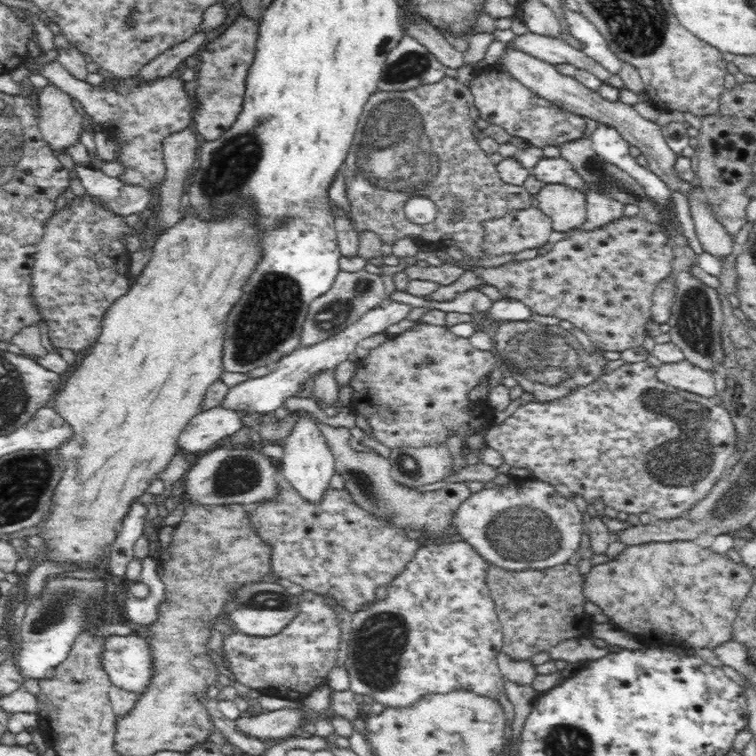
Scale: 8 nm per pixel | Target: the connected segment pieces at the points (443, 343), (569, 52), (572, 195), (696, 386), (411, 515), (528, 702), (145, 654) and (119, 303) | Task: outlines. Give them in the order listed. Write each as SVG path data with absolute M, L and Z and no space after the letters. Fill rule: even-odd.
M429 323L416 324L410 331L389 337L356 364L357 369L349 382L353 390L349 402L350 411L355 417L364 417L370 435L387 448L445 444L448 436L454 432L462 441L470 435L479 435L484 439L492 425L495 411L485 401L470 402L468 394L493 371L496 364L496 356L491 350L482 351L472 347L468 339L456 336L447 327Z
M529 32L529 34L517 35L513 40L505 43L506 48L524 50L527 54L554 66L558 64L573 65L577 70L581 69L596 75L602 82L610 80L613 75L608 68L600 65L582 50L572 48L561 37L552 38Z
M545 184L536 194L542 212L553 220L553 230L564 232L580 228L586 219L585 196L565 184Z
M686 358L677 363L662 363L656 376L670 388L702 397L712 396L717 391L712 372L694 365Z
M321 424L321 429L332 449L336 473L344 479L344 488L353 494L358 505L377 516L392 517L402 528L412 530L429 528L429 537L442 539L447 536L445 531L449 526L452 512L471 496L470 486L467 483L452 483L450 488L435 492L418 492L392 479L389 459L370 450L350 447L348 445L348 440L351 439L349 429L334 428L326 424Z
M507 679L503 680L503 690L514 706L514 721L511 729L515 737L521 734L526 716L532 712L532 706L539 694L532 693L529 686L519 685Z
M110 635L106 640L105 669L110 675L112 684L132 692L135 695L142 695L152 684L156 671L156 660L154 660L153 647L147 637L130 635Z
M190 214L184 216L178 224L172 226L170 230L166 230L158 238L146 268L140 275L133 278L128 292L113 302L105 312L98 338L93 345L90 345L84 353L79 355L79 361L72 368L72 372L66 374L68 380L64 382L64 386L61 386L49 404L55 414L71 428L71 435L55 448L55 457L59 468L62 468L62 476L60 476L58 484L55 485L54 494L52 494L50 514L42 520L42 528L37 534L46 546L42 550L44 561L58 564L62 568L72 566L72 570L80 570L80 572L100 572L104 568L104 564L108 560L108 552L111 551L122 531L124 518L131 512L134 502L147 493L151 483L159 479L163 470L170 465L172 457L179 449L178 440L181 438L182 431L190 424L194 416L202 411L201 404L205 399L208 387L213 382L220 380L224 374L222 360L224 320L226 320L230 308L240 298L242 284L246 282L250 272L254 272L254 266L258 260L258 250L254 246L256 244L254 238L256 238L254 226L250 226L242 218L238 218L234 222L218 222L218 224L214 222L212 224L212 222L200 222L198 218L194 218Z

